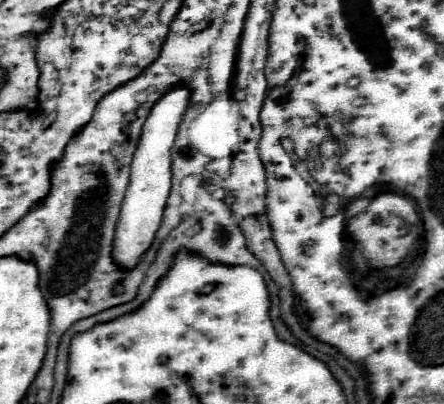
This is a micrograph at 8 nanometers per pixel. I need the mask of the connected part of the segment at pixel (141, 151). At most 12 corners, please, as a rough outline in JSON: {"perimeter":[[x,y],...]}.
{"perimeter":[[191,91],[149,111],[131,163],[113,259],[133,269],[171,189],[171,147]]}

